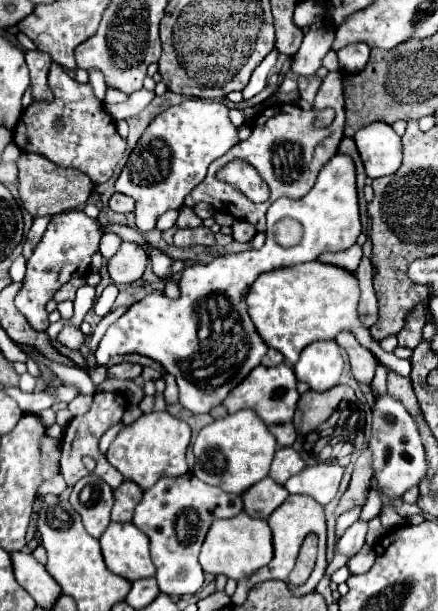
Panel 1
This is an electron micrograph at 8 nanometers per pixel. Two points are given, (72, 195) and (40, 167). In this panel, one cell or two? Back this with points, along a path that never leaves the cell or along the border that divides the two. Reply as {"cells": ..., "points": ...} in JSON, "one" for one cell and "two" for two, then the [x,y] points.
{"cells":"one","points":[[44,176]]}

